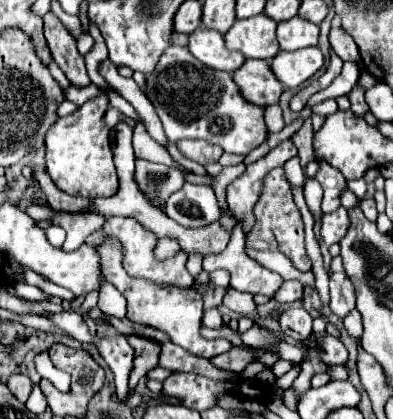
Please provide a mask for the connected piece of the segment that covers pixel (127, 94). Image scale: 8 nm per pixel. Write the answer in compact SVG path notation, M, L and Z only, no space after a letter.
M103 60L99 64L99 74L137 110L137 114L141 116L141 122L145 124L149 136L153 140L157 140L165 148L169 140L167 140L167 136L165 136L165 132L161 128L161 120L157 120L157 112L155 112L153 104L143 94L143 90L133 82L133 78L123 78L109 60Z

